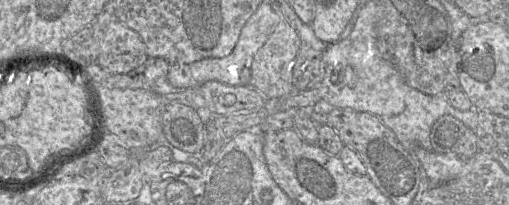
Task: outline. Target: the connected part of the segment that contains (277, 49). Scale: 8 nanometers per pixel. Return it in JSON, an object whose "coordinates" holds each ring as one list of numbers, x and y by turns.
{"coordinates":[[280,22,266,43,259,49,251,63,250,85,267,98,279,98,295,89,293,68,300,48,300,39,288,23]]}

